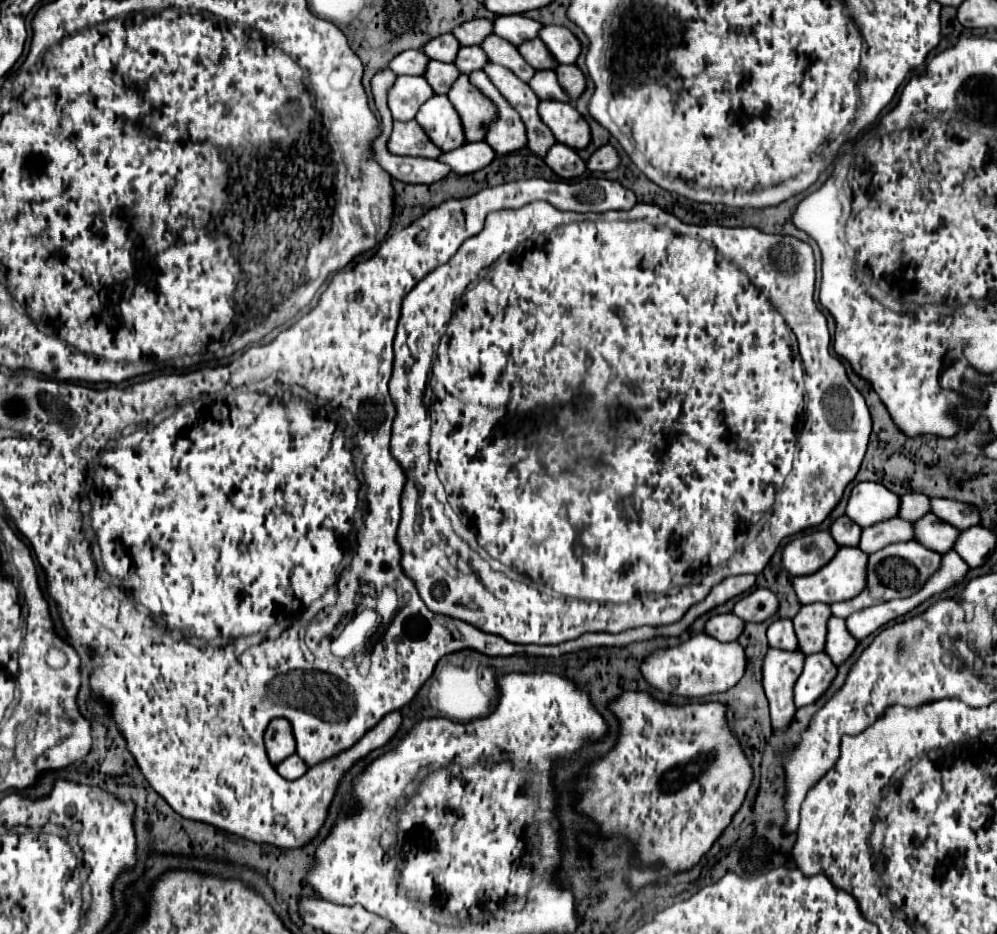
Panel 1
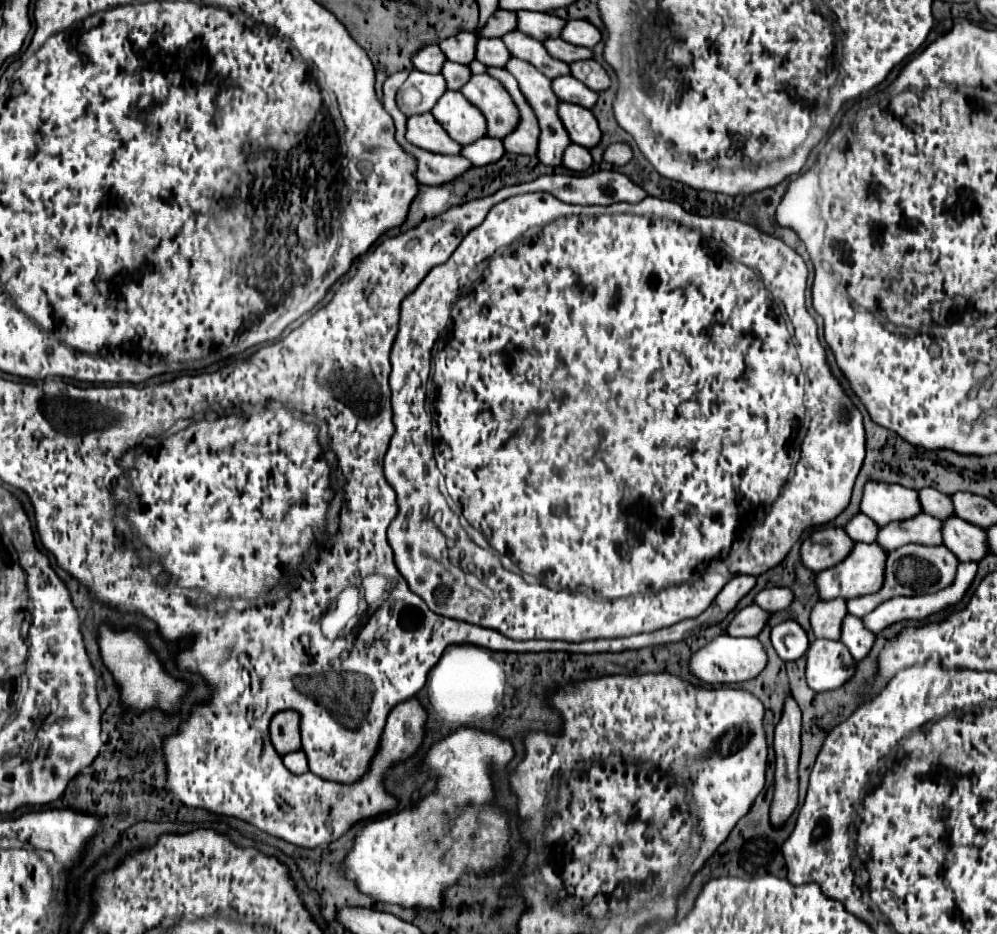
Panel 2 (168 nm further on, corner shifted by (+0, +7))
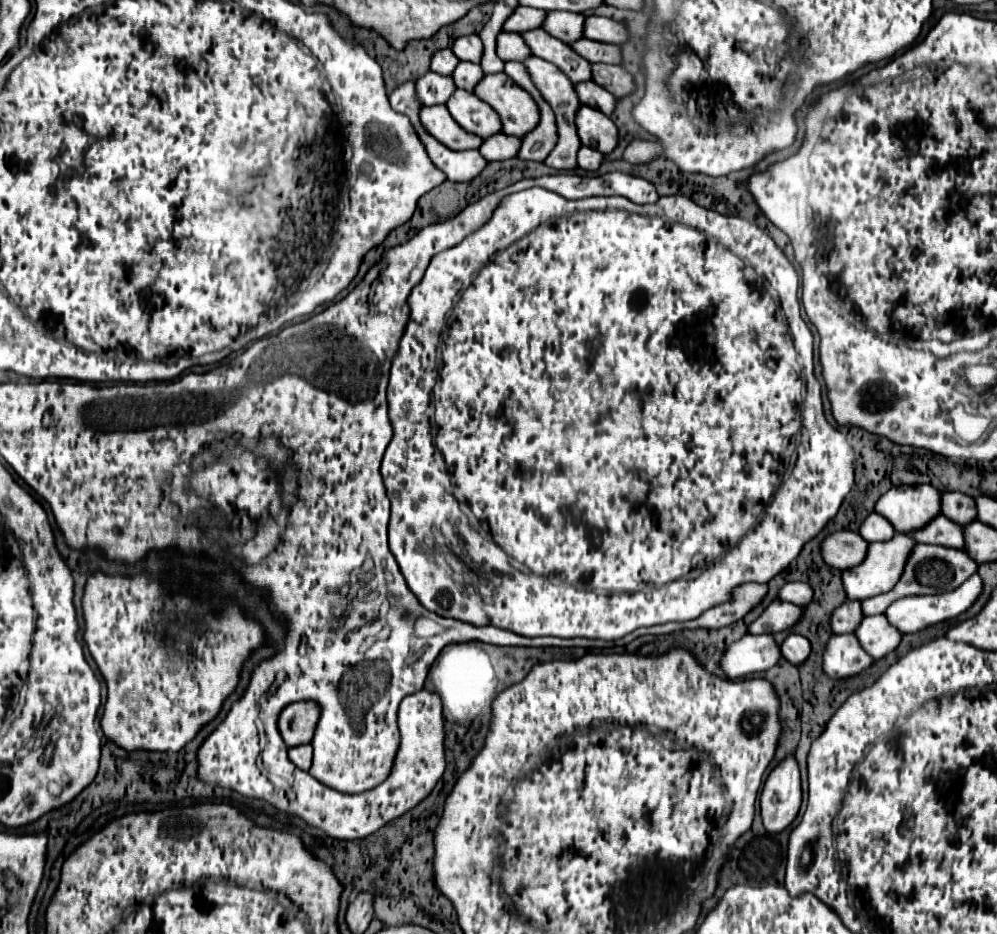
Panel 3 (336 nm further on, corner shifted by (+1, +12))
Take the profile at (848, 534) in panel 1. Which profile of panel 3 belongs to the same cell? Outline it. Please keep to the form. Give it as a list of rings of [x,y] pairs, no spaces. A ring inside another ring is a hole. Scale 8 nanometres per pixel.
[[[869,514],[865,520],[863,520],[863,524],[859,526],[859,534],[861,534],[861,538],[863,540],[867,540],[867,542],[879,542],[879,540],[887,540],[887,538],[893,538],[893,534],[895,534],[895,530],[893,530],[893,526],[887,522],[887,520],[883,520],[879,514]]]

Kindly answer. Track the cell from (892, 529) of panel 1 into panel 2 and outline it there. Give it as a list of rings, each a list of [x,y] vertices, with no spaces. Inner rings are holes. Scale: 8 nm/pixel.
[[[920,513],[912,519],[906,521],[894,521],[886,527],[880,529],[878,533],[878,543],[894,551],[896,547],[902,547],[904,543],[920,543],[920,545],[942,545],[942,521],[928,515]]]

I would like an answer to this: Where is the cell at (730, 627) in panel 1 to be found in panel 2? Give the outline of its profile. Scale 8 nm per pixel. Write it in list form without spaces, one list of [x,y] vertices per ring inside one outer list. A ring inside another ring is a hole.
[[[750,605],[736,613],[728,627],[728,635],[732,637],[758,637],[760,631],[764,629],[764,623],[768,623],[770,613],[764,611],[762,607]]]

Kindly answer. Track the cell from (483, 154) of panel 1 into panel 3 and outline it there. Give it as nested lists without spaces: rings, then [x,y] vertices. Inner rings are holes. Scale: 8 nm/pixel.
[[[503,132],[485,138],[483,144],[479,146],[479,152],[483,154],[483,158],[487,162],[495,162],[495,160],[503,160],[503,158],[513,158],[513,156],[517,156],[517,150],[519,150],[519,138],[507,136]]]

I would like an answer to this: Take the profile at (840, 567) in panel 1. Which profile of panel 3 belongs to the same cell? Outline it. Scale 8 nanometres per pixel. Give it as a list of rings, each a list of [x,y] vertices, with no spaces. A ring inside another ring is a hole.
[[[895,534],[891,540],[885,540],[885,542],[871,542],[867,548],[865,560],[861,564],[841,572],[841,580],[843,580],[843,588],[847,592],[847,598],[863,600],[863,598],[887,592],[899,580],[903,562],[907,560],[907,550],[911,550],[913,544],[915,542],[911,542],[911,538],[903,538],[903,534]]]

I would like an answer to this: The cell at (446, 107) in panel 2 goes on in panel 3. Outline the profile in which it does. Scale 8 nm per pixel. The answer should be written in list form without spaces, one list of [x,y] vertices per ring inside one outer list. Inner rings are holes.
[[[457,88],[445,106],[447,106],[449,114],[453,116],[453,120],[463,130],[467,130],[479,138],[487,138],[489,134],[501,132],[501,122],[499,122],[499,116],[495,114],[495,110],[489,104],[485,104],[483,100],[479,100],[473,92]]]

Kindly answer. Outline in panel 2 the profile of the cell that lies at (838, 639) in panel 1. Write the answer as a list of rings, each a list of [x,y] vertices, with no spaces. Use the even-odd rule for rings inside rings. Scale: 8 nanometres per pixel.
[[[846,615],[840,641],[850,649],[852,657],[856,661],[862,661],[870,653],[874,641],[876,641],[876,635],[864,627],[862,619],[858,619],[854,615]]]

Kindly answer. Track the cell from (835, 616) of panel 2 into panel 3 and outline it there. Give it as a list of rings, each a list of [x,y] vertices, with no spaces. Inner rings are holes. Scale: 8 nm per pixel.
[[[847,600],[841,606],[837,606],[831,614],[831,630],[833,634],[847,634],[853,632],[859,624],[859,618],[863,618],[861,606],[857,600]]]

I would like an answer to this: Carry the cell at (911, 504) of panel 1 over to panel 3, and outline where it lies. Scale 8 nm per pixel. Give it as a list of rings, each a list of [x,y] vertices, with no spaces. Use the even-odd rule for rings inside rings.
[[[943,492],[941,494],[941,512],[949,520],[963,524],[975,520],[975,502],[971,496],[961,492]]]

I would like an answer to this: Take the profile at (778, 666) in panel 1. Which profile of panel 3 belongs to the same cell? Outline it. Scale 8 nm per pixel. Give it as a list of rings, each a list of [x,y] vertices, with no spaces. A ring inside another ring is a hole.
[[[787,754],[769,774],[761,792],[761,816],[767,832],[785,830],[801,806],[801,774],[795,754]]]

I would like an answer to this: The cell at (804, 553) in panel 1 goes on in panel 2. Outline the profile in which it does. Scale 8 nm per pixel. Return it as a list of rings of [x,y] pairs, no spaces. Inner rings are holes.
[[[840,527],[818,529],[802,543],[802,563],[814,573],[820,573],[840,563],[840,559],[852,551],[852,543],[854,541],[848,539],[848,533]]]

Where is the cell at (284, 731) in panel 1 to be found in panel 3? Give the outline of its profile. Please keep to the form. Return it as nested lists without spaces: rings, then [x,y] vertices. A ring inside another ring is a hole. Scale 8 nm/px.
[[[293,702],[283,708],[279,716],[279,732],[283,742],[291,746],[309,744],[319,720],[319,706],[315,702]]]

